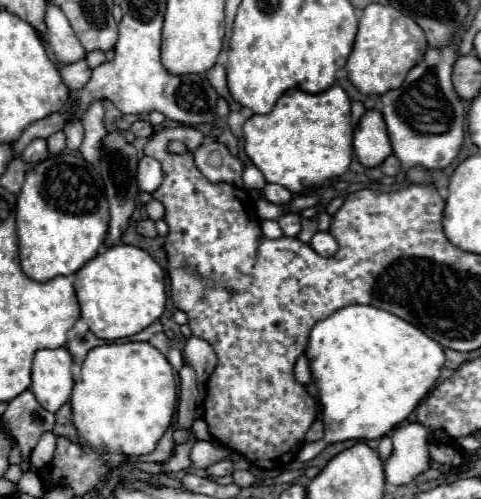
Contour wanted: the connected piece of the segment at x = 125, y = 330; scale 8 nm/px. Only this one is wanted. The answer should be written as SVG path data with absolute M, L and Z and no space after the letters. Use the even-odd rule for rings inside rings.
M118 244L92 258L76 272L74 288L82 308L80 318L102 340L118 340L138 334L158 320L166 308L164 270L146 250L136 246Z

